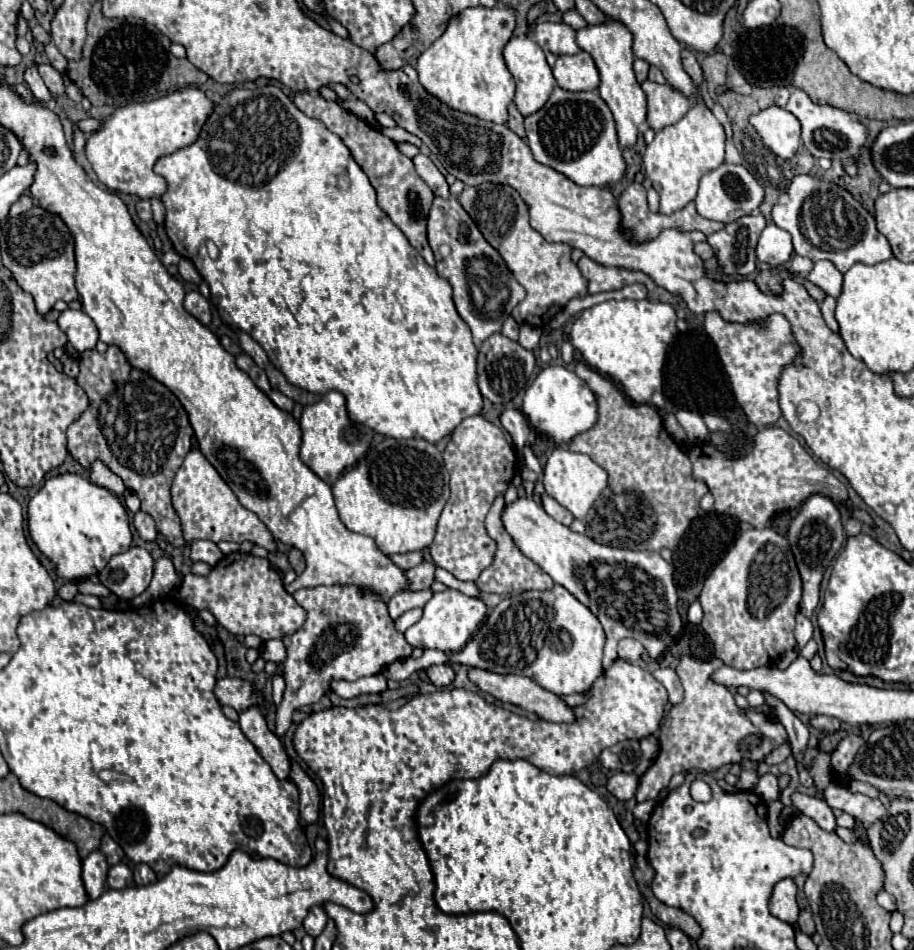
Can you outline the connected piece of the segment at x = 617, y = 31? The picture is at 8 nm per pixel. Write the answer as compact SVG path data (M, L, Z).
M609 20L607 24L599 24L599 26L585 26L577 32L577 44L581 50L589 52L601 82L599 82L599 94L601 98L607 102L607 106L613 112L615 124L617 124L617 136L619 136L619 144L623 148L631 148L637 144L639 138L639 126L647 120L647 96L643 92L643 88L639 86L639 82L635 80L635 72L633 72L633 36L631 32L621 26L615 20Z

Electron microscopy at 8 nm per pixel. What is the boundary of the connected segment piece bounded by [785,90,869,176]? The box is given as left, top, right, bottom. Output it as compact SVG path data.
M793 90L785 110L795 114L797 120L801 122L801 140L815 158L829 158L829 160L837 158L849 176L857 174L857 168L859 168L857 158L869 136L867 126L861 124L857 116L853 116L841 108L829 106L829 104L815 104L803 90Z

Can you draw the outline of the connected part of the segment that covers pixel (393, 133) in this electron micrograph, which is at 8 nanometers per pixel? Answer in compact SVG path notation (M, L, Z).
M395 126L395 128L383 128L381 130L385 136L389 136L391 140L395 140L395 142L411 142L411 144L415 144L415 146L423 146L421 144L421 140L415 136L415 134L409 134L407 130L403 130L403 128L399 128L399 126Z

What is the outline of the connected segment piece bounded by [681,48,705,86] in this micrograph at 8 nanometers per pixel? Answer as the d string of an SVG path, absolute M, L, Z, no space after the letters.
M687 48L681 52L681 58L683 58L683 68L685 68L685 72L693 78L695 86L701 86L703 80L705 80L705 76L703 76L703 70L701 70L697 58L695 58Z

